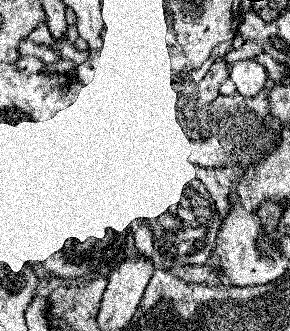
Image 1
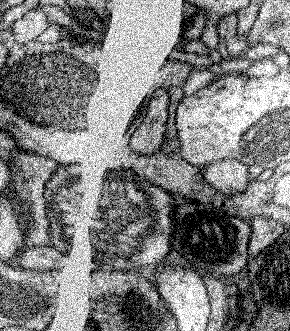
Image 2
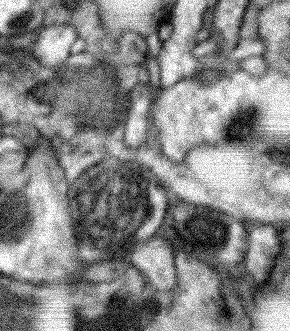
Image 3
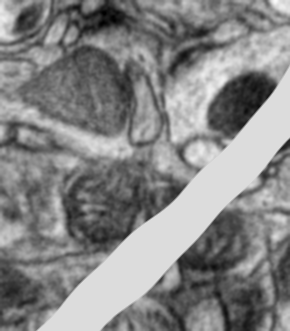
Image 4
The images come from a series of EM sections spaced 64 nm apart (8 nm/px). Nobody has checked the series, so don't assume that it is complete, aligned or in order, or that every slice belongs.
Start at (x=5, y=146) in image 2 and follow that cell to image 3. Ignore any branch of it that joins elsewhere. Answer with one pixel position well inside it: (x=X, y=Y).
(x=27, y=134)

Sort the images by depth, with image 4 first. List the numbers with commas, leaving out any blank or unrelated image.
4, 2, 1, 3

